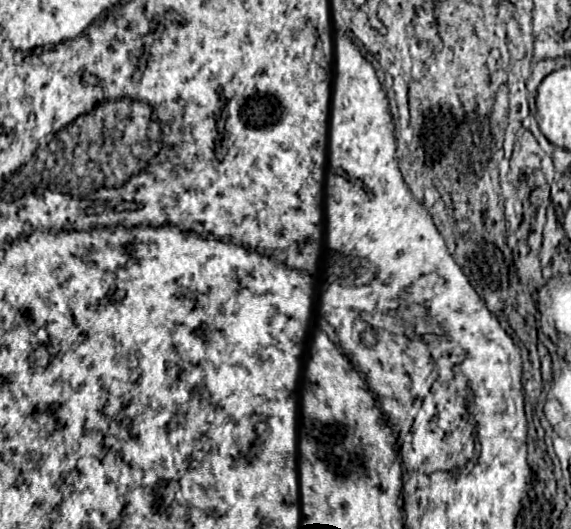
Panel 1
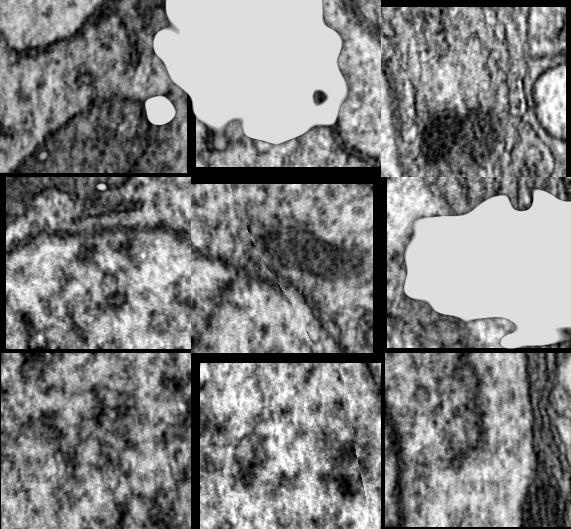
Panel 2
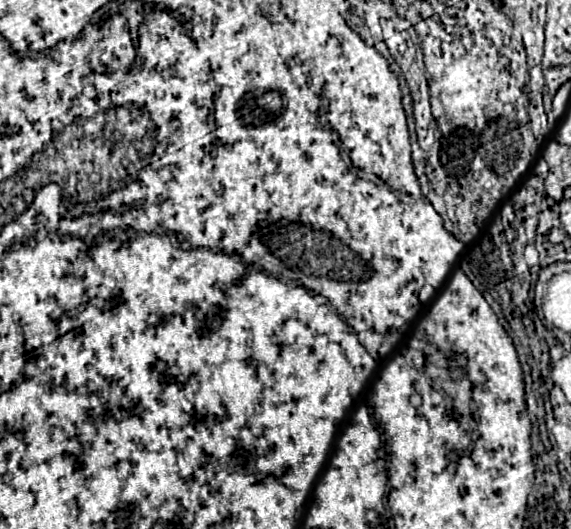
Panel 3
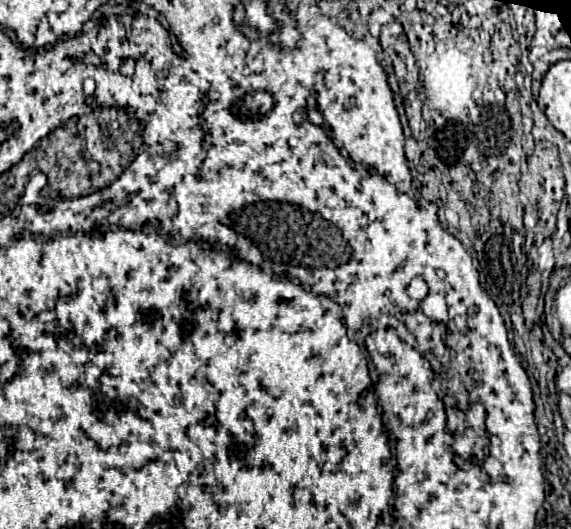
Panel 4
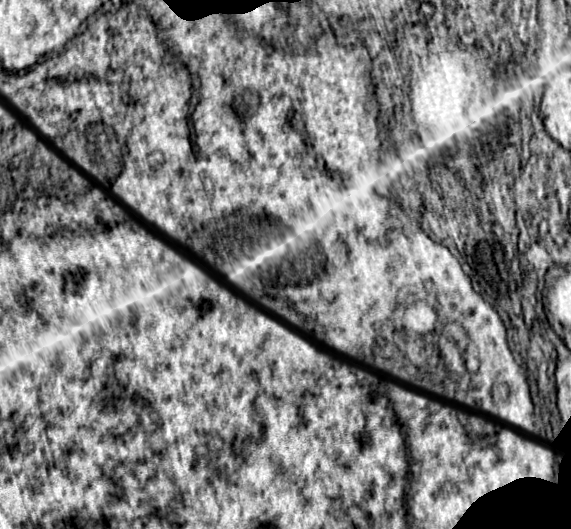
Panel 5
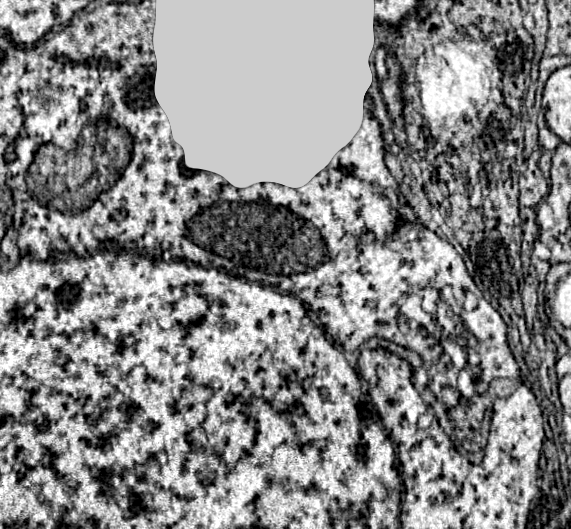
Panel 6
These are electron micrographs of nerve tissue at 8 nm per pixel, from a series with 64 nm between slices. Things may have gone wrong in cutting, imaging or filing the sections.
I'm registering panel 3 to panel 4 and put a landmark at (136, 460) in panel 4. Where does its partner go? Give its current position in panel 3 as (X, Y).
(141, 465)

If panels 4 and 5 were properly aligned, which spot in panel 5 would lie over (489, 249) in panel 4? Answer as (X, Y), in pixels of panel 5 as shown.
(480, 253)

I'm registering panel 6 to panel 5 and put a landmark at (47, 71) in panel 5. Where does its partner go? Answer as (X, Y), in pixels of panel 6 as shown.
(55, 48)

